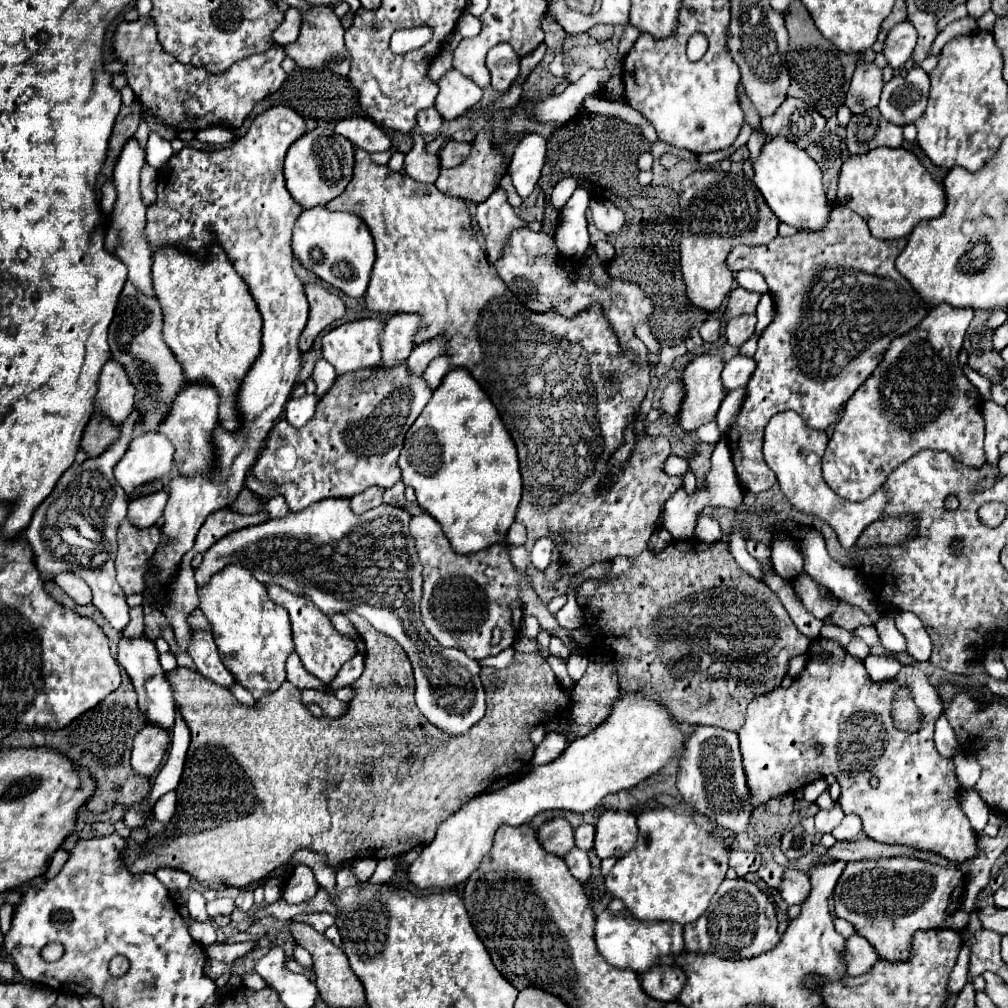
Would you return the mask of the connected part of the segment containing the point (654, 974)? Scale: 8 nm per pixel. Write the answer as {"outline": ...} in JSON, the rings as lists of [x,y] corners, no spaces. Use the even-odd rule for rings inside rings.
{"outline":[[[660,966],[652,968],[648,976],[640,976],[640,982],[648,996],[660,1002],[676,1002],[686,984],[686,974],[680,966]]]}

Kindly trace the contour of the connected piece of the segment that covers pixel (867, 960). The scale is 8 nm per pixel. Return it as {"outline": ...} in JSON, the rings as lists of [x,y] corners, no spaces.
{"outline":[[[862,936],[848,938],[848,974],[850,976],[862,976],[872,970],[872,966],[880,960],[878,952],[864,940]]]}

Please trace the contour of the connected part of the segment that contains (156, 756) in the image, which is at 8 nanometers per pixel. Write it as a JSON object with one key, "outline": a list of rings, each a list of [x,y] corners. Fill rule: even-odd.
{"outline":[[[146,724],[146,728],[142,728],[134,740],[132,770],[146,778],[154,776],[154,772],[160,766],[160,760],[166,754],[168,744],[170,744],[168,732],[164,732],[162,728],[156,728],[154,724]]]}

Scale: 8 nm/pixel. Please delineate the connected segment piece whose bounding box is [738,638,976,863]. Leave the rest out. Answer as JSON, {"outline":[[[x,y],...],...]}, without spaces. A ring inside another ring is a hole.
{"outline":[[[818,638],[812,642],[808,666],[790,688],[776,688],[770,694],[756,696],[756,700],[748,704],[746,722],[738,730],[738,738],[744,772],[748,776],[748,788],[752,788],[752,804],[764,804],[772,796],[780,796],[790,790],[794,792],[812,780],[834,774],[842,788],[838,802],[844,814],[858,814],[868,838],[884,844],[930,850],[963,863],[968,856],[972,856],[972,852],[976,852],[976,832],[958,806],[960,784],[956,784],[956,776],[952,776],[952,760],[942,758],[934,748],[934,722],[940,714],[940,696],[922,670],[904,666],[892,684],[872,684],[864,672],[864,664],[858,658],[852,658],[840,644]],[[904,684],[920,710],[920,726],[914,734],[898,730],[892,720],[894,696]],[[816,742],[824,746],[822,754],[816,754]],[[870,776],[878,778],[878,786],[868,784]]]}

